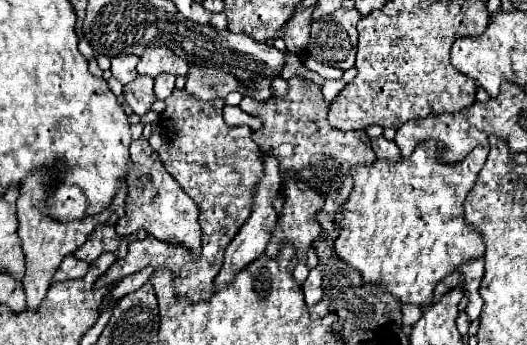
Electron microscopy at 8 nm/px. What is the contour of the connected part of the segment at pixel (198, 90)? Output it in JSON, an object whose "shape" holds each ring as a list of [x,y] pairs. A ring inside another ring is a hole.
{"shape":[[[192,64],[188,68],[188,80],[186,90],[198,98],[198,100],[216,100],[226,98],[230,92],[246,92],[246,86],[242,86],[234,76],[224,76],[224,72],[216,72],[216,68],[200,68]]]}

